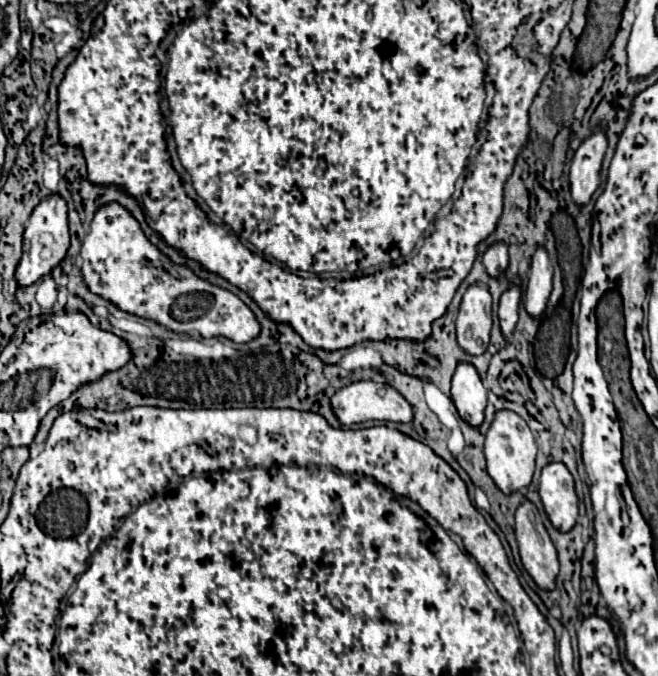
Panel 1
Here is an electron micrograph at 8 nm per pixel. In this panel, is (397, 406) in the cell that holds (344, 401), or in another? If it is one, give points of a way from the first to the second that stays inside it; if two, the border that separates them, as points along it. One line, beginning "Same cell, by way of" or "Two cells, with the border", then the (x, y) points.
Same cell, by way of (363, 409)

